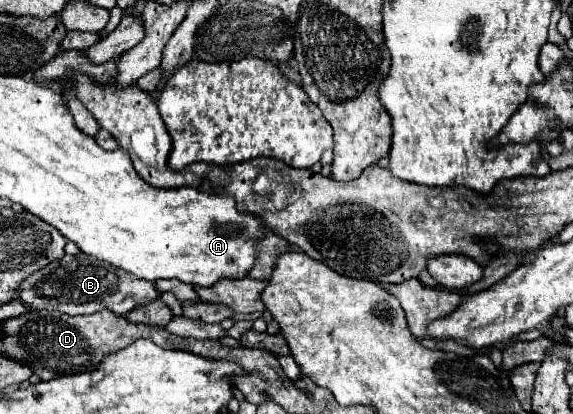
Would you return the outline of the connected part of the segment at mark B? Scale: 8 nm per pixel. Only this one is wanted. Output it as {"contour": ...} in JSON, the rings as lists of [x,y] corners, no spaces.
{"contour":[[[89,254],[65,256],[63,260],[53,262],[51,266],[45,266],[43,270],[31,274],[19,288],[19,300],[23,304],[37,310],[57,310],[69,316],[95,314],[103,308],[125,316],[127,312],[145,306],[157,298],[161,298],[161,292],[155,288],[155,282],[135,278],[125,270],[119,270],[109,262],[103,262]]]}

